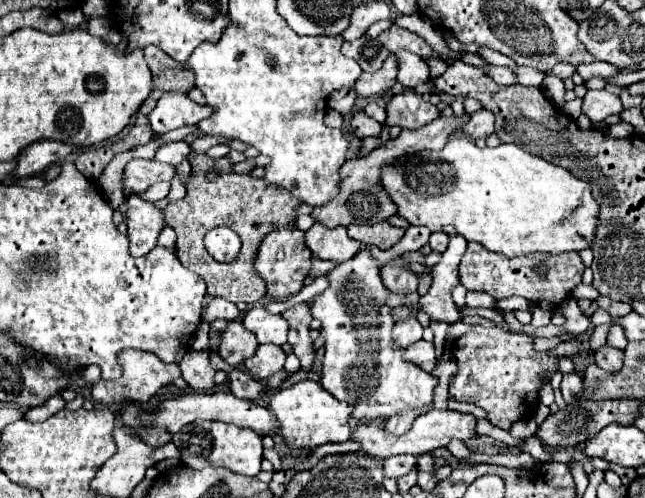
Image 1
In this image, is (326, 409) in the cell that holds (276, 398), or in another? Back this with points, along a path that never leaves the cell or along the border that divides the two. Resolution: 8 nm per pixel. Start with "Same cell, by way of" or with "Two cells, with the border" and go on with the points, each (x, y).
Same cell, by way of (303, 398)

